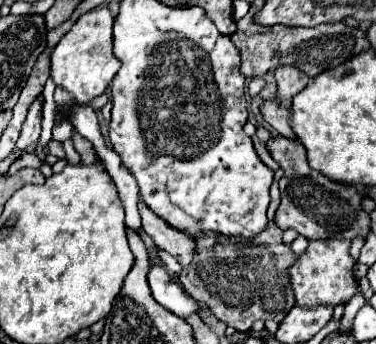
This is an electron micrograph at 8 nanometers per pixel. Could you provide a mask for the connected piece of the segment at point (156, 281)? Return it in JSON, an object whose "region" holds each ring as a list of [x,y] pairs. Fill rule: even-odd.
{"region":[[[153,266],[149,272],[149,286],[153,292],[153,298],[165,306],[169,312],[181,316],[183,320],[187,320],[191,314],[199,314],[199,302],[193,300],[179,282],[175,282],[175,278],[171,278],[161,266]]]}

